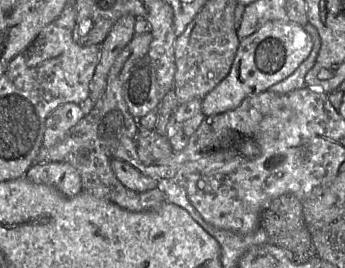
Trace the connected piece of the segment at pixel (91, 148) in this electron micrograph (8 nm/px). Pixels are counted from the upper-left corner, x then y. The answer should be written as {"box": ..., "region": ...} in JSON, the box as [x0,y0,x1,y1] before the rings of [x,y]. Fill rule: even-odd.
{"box":[35,33,166,212],"region":[[[151,33],[135,34],[131,41],[122,49],[111,66],[104,94],[93,105],[91,111],[73,126],[65,137],[52,147],[41,147],[35,163],[66,162],[79,173],[82,191],[97,198],[112,202],[131,212],[144,212],[158,209],[166,201],[164,192],[156,187],[145,192],[136,192],[126,188],[115,176],[110,162],[111,151],[121,137],[135,140],[139,125],[128,111],[123,97],[125,75],[132,65],[148,52],[152,41]]]}

